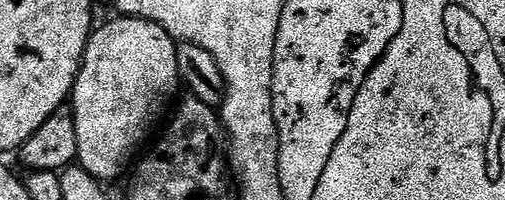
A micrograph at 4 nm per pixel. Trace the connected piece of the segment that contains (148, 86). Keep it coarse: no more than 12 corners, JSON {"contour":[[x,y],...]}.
{"contour":[[114,16],[74,82],[77,165],[121,176],[178,88],[176,39]]}

